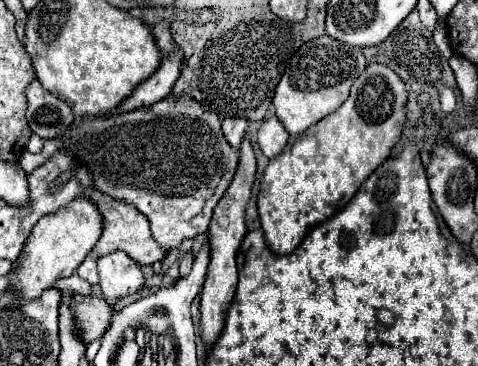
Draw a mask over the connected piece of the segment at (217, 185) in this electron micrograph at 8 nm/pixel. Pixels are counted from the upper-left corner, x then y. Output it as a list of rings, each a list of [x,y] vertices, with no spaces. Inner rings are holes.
[[[172,95],[148,109],[136,109],[132,113],[112,117],[82,119],[80,125],[72,125],[72,129],[68,129],[64,147],[92,171],[96,189],[110,197],[134,203],[148,217],[152,235],[164,249],[176,249],[184,239],[194,239],[208,231],[214,207],[230,187],[240,159],[238,151],[226,141],[216,113],[204,111],[202,105],[190,97]]]

